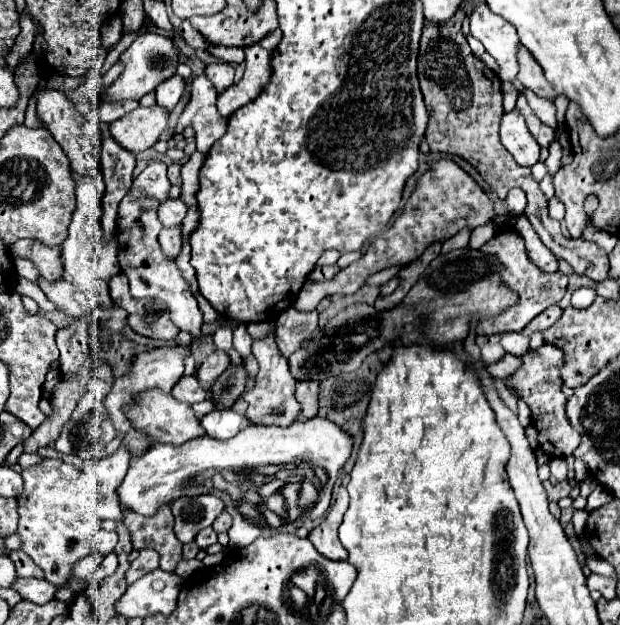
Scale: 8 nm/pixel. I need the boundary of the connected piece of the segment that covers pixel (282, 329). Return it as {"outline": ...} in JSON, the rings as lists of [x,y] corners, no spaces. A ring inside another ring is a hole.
{"outline":[[[293,306],[283,310],[275,320],[275,344],[279,352],[289,358],[299,350],[303,338],[307,338],[317,328],[317,312],[299,312]]]}

